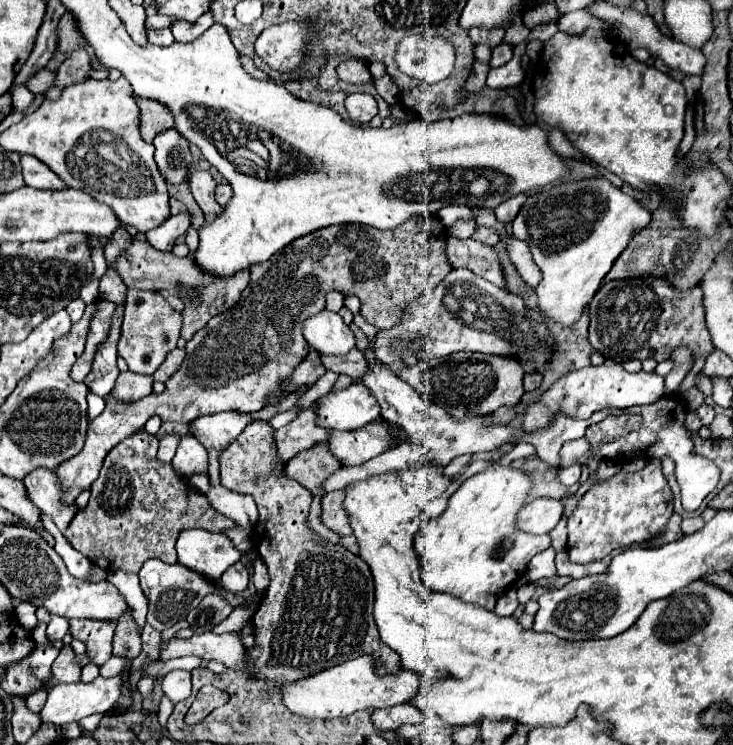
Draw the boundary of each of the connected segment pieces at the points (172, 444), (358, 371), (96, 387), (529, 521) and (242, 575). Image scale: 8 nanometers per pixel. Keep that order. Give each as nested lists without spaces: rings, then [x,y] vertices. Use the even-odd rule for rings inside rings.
[[[168,434],[160,440],[160,448],[158,448],[158,460],[160,462],[170,462],[174,452],[176,452],[176,446],[178,446],[178,434]]]
[[[354,348],[346,356],[322,356],[322,362],[328,370],[334,370],[338,374],[348,374],[354,380],[362,378],[370,370],[370,364],[366,362],[366,358],[358,348]]]
[[[116,308],[114,320],[112,320],[112,330],[108,340],[102,344],[102,348],[96,352],[94,364],[92,364],[92,372],[86,376],[84,384],[88,386],[90,392],[96,392],[100,396],[106,396],[112,386],[116,384],[116,378],[120,374],[118,366],[116,366],[116,342],[120,338],[120,324],[122,324],[122,308]]]
[[[538,498],[520,510],[518,528],[528,534],[548,534],[562,518],[562,500]]]
[[[242,562],[232,564],[232,566],[222,574],[220,582],[222,582],[222,586],[224,586],[226,590],[230,590],[230,592],[242,592],[242,590],[246,590],[246,586],[248,586],[248,570],[246,570],[246,566],[244,566]]]

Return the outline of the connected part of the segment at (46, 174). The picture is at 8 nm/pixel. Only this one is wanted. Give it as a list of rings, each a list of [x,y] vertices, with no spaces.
[[[20,154],[20,164],[22,164],[22,176],[24,182],[32,188],[40,188],[40,190],[58,190],[58,188],[66,188],[64,182],[60,182],[60,178],[38,158],[32,158],[28,154]]]

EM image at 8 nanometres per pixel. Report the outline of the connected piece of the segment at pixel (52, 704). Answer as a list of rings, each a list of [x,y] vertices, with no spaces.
[[[118,674],[118,676],[112,676],[112,678],[98,676],[88,684],[80,680],[80,682],[74,682],[74,684],[54,686],[48,692],[48,700],[44,704],[44,710],[40,712],[40,718],[42,718],[42,722],[52,722],[56,726],[64,726],[64,724],[70,724],[70,722],[78,722],[80,718],[90,716],[94,712],[106,714],[118,702],[118,698],[122,694],[122,688],[124,688],[124,674]]]

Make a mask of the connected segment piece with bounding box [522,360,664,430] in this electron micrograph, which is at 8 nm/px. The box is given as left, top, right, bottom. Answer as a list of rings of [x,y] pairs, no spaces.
[[[606,360],[600,366],[588,366],[582,370],[574,370],[562,376],[560,380],[556,380],[550,386],[550,390],[546,390],[538,398],[538,402],[526,408],[522,428],[536,430],[536,428],[548,426],[556,412],[564,412],[574,418],[588,418],[596,410],[602,410],[602,408],[630,408],[638,404],[650,404],[662,396],[664,396],[664,376],[656,372],[644,372],[644,370],[630,374],[622,368],[620,362]]]

